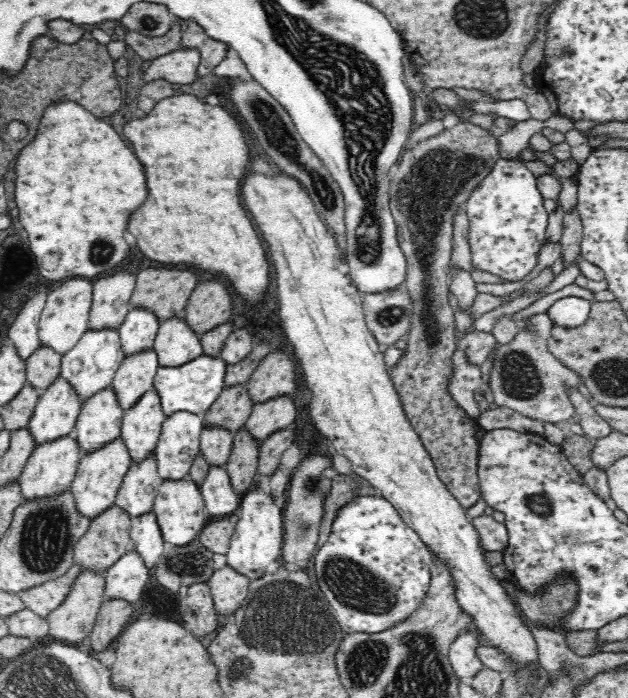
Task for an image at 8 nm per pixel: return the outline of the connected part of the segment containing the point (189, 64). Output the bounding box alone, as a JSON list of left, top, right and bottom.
[144,48,201,84]

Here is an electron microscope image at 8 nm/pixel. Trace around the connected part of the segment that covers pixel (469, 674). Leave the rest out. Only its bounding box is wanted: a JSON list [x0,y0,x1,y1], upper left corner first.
[449,632,484,679]

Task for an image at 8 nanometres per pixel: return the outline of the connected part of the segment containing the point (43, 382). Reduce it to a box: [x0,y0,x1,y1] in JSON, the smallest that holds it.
[25,344,62,391]

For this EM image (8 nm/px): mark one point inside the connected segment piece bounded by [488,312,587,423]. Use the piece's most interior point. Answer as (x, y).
(525, 376)

